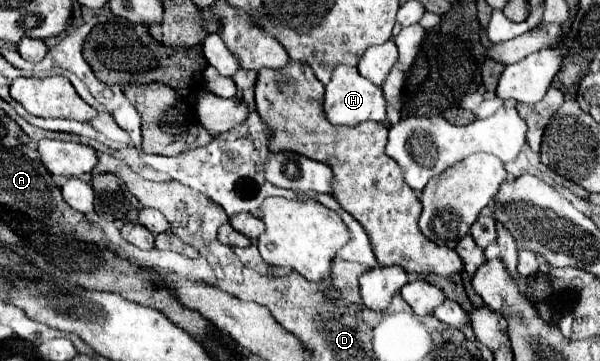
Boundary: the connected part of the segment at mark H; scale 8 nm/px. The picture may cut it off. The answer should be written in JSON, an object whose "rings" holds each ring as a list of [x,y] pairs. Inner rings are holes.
{"rings":[[[337,65],[333,69],[331,81],[325,87],[327,89],[325,89],[325,99],[323,99],[323,109],[329,115],[329,121],[333,125],[359,125],[359,123],[369,121],[369,119],[391,125],[387,119],[387,99],[381,91],[381,87],[377,87],[375,83],[365,79],[357,71],[357,67]]]}

